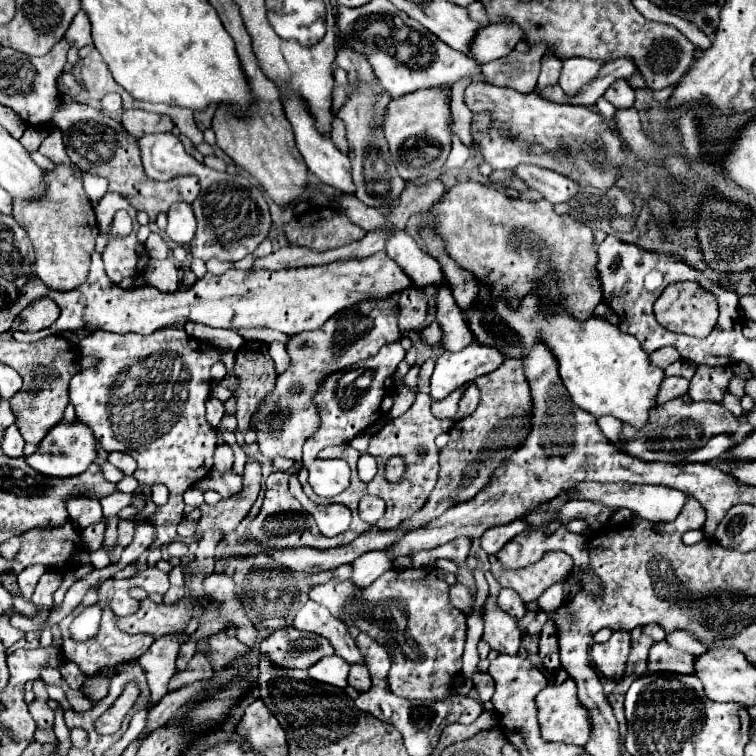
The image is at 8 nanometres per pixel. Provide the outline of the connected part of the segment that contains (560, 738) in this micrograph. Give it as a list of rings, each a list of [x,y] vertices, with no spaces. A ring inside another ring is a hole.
[[[568,678],[564,684],[556,686],[550,684],[538,694],[538,722],[542,724],[542,736],[550,742],[564,742],[574,746],[586,746],[586,742],[592,736],[592,722],[590,722],[590,710],[582,706],[578,700],[577,686],[572,678]]]

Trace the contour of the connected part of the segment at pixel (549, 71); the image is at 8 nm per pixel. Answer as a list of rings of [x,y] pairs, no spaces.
[[[544,56],[536,88],[544,90],[548,86],[556,86],[558,80],[560,80],[560,74],[562,74],[562,60],[558,60],[554,56]]]

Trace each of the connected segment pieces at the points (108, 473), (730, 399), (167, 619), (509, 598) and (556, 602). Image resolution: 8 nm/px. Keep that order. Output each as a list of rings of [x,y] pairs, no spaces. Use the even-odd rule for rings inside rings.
[[[102,462],[100,466],[102,466],[102,472],[104,472],[106,480],[110,480],[110,482],[118,482],[118,480],[124,478],[124,472],[118,470],[118,468],[114,468],[110,462]]]
[[[730,392],[725,393],[722,402],[725,408],[732,412],[735,417],[740,416],[740,414],[743,414],[745,412],[740,404],[740,400]]]
[[[146,598],[136,614],[116,618],[116,626],[122,628],[122,632],[126,634],[150,634],[158,640],[166,634],[182,632],[190,622],[190,618],[192,618],[192,602],[188,598],[182,598],[174,606],[156,604]]]
[[[502,588],[500,590],[500,594],[498,594],[498,606],[504,612],[508,612],[512,618],[516,618],[516,620],[520,620],[524,616],[524,612],[526,612],[524,602],[520,600],[520,596],[514,590],[510,590],[510,588]]]
[[[566,582],[554,584],[554,588],[548,588],[548,590],[538,598],[538,604],[542,606],[542,610],[544,610],[546,614],[550,614],[550,612],[554,612],[556,608],[562,606],[562,602],[564,602],[564,586],[566,586]]]

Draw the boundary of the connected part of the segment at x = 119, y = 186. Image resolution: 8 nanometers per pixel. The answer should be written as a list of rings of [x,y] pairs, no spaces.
[[[64,106],[54,114],[54,122],[56,126],[64,132],[64,144],[68,148],[72,148],[70,160],[82,170],[82,172],[90,172],[96,176],[104,176],[110,186],[110,192],[118,192],[124,198],[128,198],[128,202],[136,208],[136,210],[144,210],[150,216],[150,222],[156,222],[156,216],[160,212],[168,212],[168,208],[174,202],[188,202],[192,204],[198,196],[198,178],[174,178],[170,182],[158,182],[158,180],[150,180],[144,174],[142,168],[142,160],[140,160],[140,152],[136,152],[136,138],[132,134],[126,132],[126,128],[110,118],[108,114],[104,116],[104,112],[92,108],[92,106]]]

